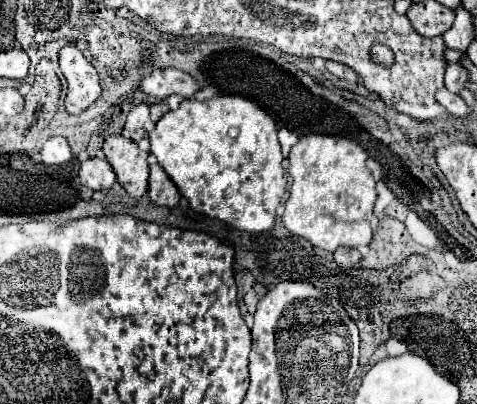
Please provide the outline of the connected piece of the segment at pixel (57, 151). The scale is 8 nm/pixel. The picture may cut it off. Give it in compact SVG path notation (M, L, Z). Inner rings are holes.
M50 137L44 143L40 155L42 155L42 161L46 165L62 165L62 163L68 163L72 159L70 145L64 137Z

